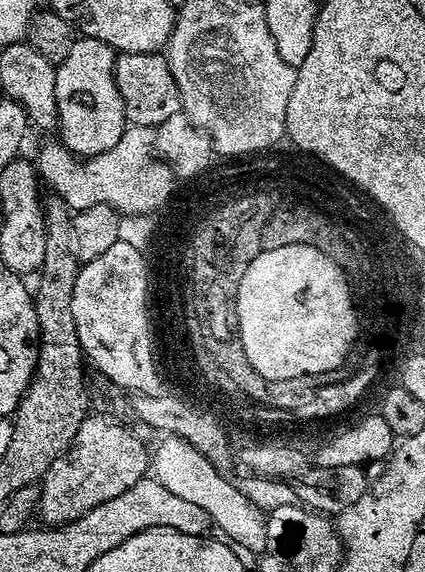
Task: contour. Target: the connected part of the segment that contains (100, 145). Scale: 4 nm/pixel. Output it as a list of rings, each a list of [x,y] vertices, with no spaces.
[[[80,36],[74,48],[70,48],[70,56],[56,66],[58,134],[73,155],[101,154],[122,140],[126,119],[122,96],[116,87],[116,56],[117,51],[102,40]]]

